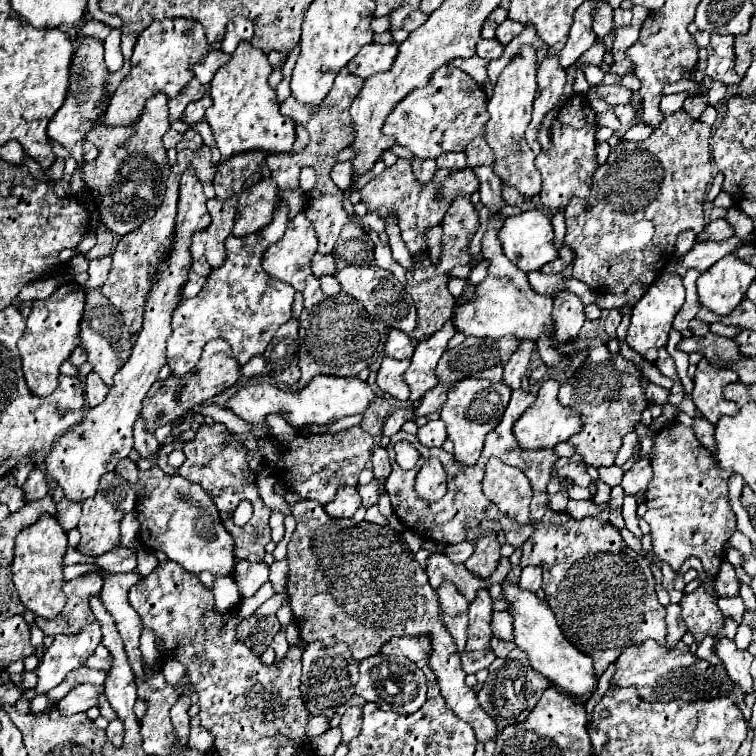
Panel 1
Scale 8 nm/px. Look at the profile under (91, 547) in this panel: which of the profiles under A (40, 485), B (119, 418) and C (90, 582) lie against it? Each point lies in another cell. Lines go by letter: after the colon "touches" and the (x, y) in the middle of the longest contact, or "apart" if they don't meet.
A: apart
B: touches (93, 496)
C: apart

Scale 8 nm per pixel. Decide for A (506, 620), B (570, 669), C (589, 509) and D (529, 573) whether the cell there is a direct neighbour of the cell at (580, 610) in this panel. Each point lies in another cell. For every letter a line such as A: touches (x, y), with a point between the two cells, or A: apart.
A: apart
B: touches (569, 640)
C: touches (585, 516)
D: touches (540, 570)

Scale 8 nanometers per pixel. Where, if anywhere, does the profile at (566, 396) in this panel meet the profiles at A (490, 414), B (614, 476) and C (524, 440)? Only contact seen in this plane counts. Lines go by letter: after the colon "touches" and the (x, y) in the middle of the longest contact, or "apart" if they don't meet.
A: apart
B: touches (606, 466)
C: touches (570, 407)

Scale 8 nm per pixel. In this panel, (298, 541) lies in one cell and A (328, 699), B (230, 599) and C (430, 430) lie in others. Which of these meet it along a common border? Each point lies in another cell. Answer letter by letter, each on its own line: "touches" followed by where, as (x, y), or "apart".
A: touches (335, 645)
B: apart
C: apart

